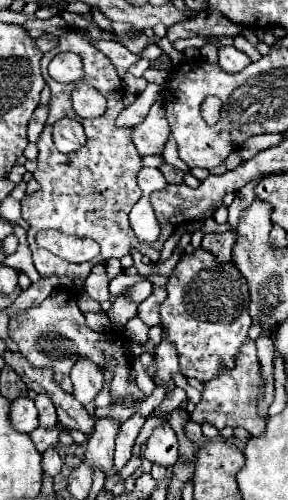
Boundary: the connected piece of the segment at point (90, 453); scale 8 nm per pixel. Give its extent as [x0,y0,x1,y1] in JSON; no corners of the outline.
[83,419,119,475]

